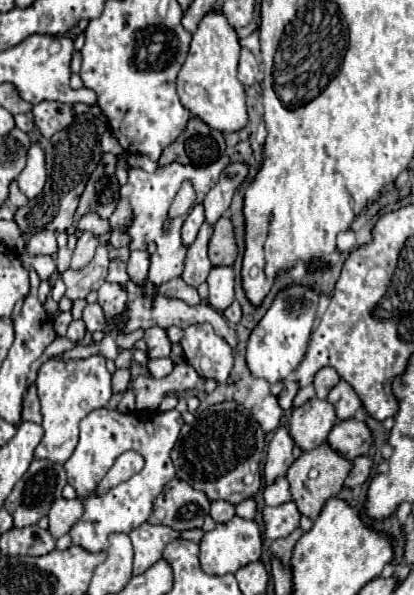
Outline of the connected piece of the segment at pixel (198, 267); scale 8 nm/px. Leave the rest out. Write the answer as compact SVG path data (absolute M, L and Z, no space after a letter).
M203 223L195 243L187 247L185 269L183 269L181 279L191 287L199 287L201 283L205 283L205 279L211 271L211 263L207 257L207 243L209 243L211 233L213 233L213 227L209 223Z

